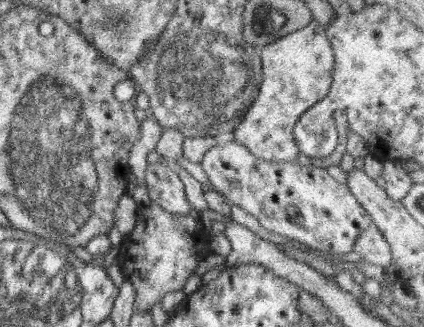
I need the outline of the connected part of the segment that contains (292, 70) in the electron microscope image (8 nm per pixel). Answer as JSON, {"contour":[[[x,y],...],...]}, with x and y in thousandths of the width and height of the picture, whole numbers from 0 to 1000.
{"contour":[[[741,55],[710,92],[684,98],[653,122],[618,141],[611,165],[618,190],[620,245],[604,287],[601,312],[568,355],[564,385],[554,388],[552,428],[568,446],[583,446],[606,486],[632,495],[700,498],[708,508],[743,508],[771,517],[802,505],[818,465],[818,407],[823,376],[818,352],[804,336],[790,343],[797,388],[792,456],[771,480],[726,480],[703,456],[691,401],[705,358],[733,324],[757,309],[778,278],[781,220],[788,165],[767,98],[769,80]]]}

